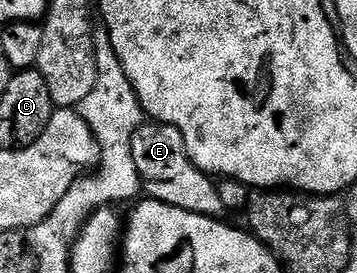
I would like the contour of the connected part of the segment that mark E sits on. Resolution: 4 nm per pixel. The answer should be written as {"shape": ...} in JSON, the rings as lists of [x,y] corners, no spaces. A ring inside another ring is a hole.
{"shape":[[[165,122],[140,125],[138,132],[134,132],[132,151],[143,193],[186,212],[194,212],[207,218],[220,218],[225,213],[225,208],[218,197],[216,182],[193,164],[184,151],[185,148],[186,140],[182,140],[182,132],[178,132],[178,128]]]}

